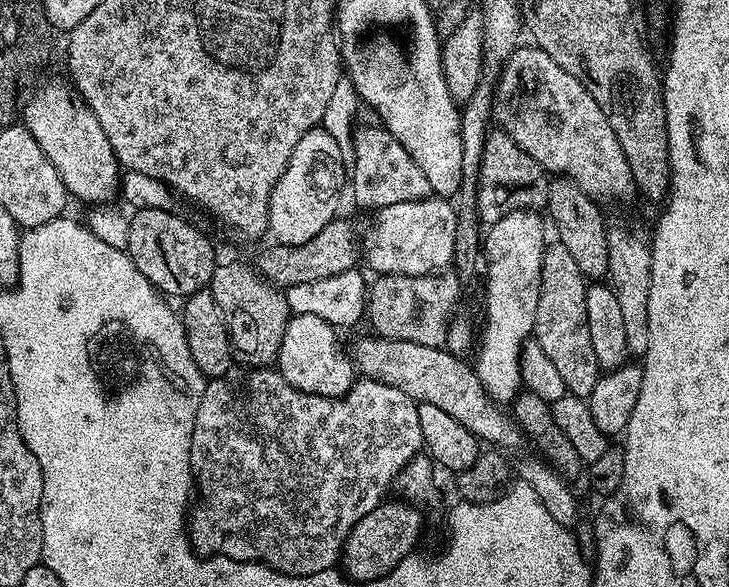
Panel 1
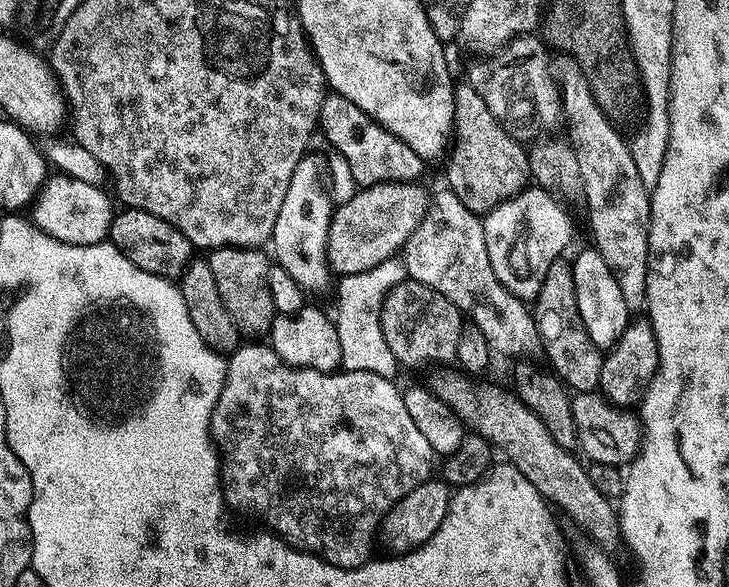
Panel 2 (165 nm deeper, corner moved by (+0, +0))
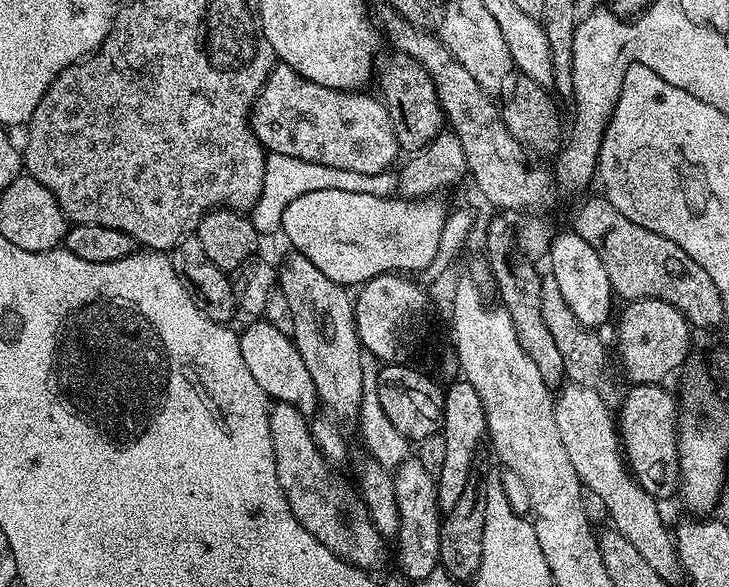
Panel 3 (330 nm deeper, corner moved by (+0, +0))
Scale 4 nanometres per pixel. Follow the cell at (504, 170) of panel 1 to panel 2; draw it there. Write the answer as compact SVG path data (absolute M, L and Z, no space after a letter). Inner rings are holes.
M460 82L454 88L455 100L453 102L454 116L452 118L452 139L450 151L447 153L448 160L448 184L447 187L466 206L466 210L477 214L487 214L497 208L502 202L506 202L512 196L517 196L530 184L530 173L528 171L528 153L525 145L517 137L511 136L507 130L490 114L490 106L466 82Z

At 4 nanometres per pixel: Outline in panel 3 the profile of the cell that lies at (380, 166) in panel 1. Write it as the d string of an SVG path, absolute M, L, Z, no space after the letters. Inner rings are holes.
M277 63L252 106L250 130L269 153L286 154L290 158L302 158L306 162L318 162L338 170L358 170L358 174L386 172L393 167L392 163L396 155L401 155L402 149L384 101L366 93L364 90L318 86L318 82L299 76L289 64Z

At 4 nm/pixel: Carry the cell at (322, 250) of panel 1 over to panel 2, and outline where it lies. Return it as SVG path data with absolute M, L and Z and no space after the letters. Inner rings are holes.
M411 180L372 184L357 190L350 202L333 211L328 227L328 267L337 277L361 274L403 249L430 207L430 192L428 196L422 185Z

